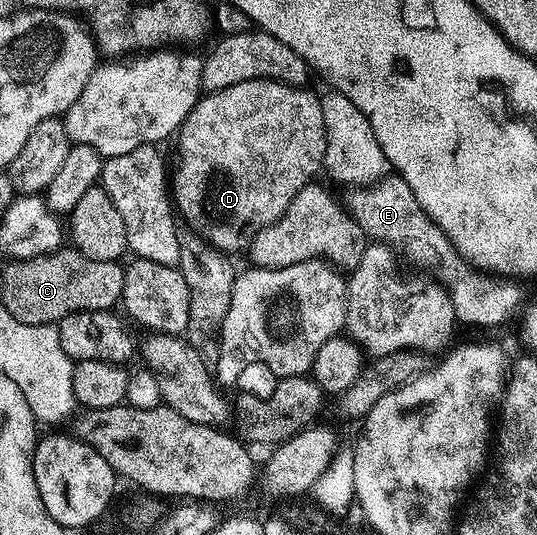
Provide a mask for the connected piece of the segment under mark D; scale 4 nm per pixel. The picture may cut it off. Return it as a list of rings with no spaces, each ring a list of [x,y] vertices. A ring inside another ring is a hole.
[[[254,78],[245,80],[241,84],[233,84],[224,90],[213,90],[204,93],[199,101],[189,112],[189,116],[184,120],[183,125],[177,131],[179,138],[179,167],[173,170],[173,202],[178,213],[204,238],[204,243],[210,244],[220,252],[227,250],[246,251],[250,247],[253,236],[269,224],[273,224],[289,208],[293,196],[301,192],[312,181],[315,173],[323,170],[323,157],[325,156],[325,144],[327,143],[327,133],[325,132],[325,120],[321,112],[319,103],[320,95],[310,94],[303,86],[290,86],[284,82],[273,82],[269,78]]]

